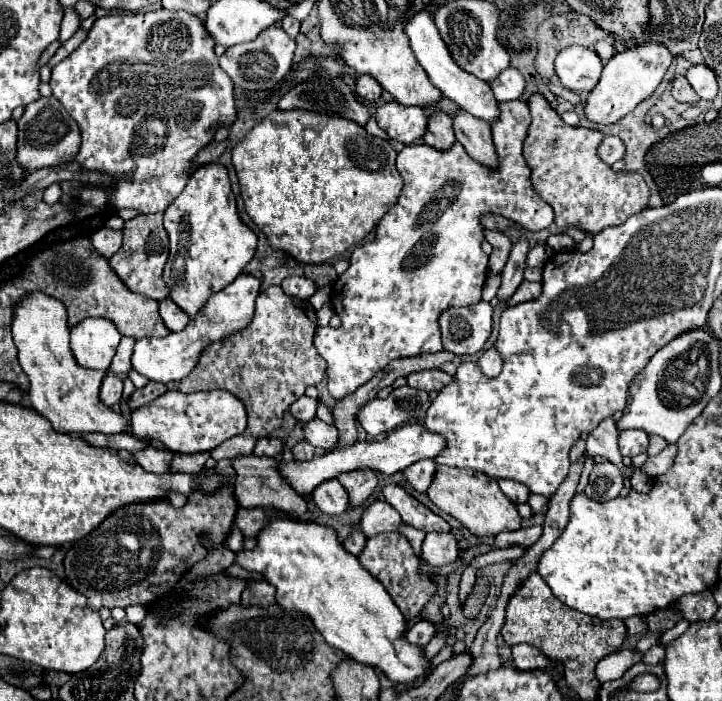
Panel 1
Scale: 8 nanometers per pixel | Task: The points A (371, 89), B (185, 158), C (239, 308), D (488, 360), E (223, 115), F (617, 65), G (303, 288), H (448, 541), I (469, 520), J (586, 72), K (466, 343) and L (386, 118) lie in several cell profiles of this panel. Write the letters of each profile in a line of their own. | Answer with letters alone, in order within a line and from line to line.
A
B E
C
D
F
G
H
I
J
K
L

